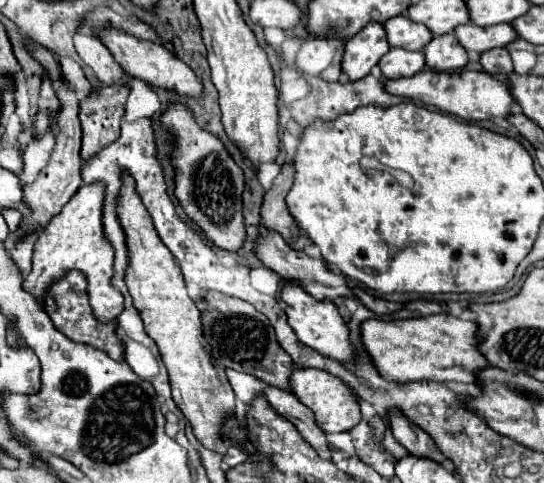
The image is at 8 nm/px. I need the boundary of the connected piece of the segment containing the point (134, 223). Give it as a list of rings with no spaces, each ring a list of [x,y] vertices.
[[[126,173],[122,175],[116,213],[124,229],[128,249],[128,269],[124,281],[128,293],[132,295],[132,303],[144,321],[144,329],[158,345],[160,357],[168,369],[172,397],[190,421],[196,439],[202,445],[216,445],[220,441],[220,433],[216,433],[216,429],[220,429],[220,417],[224,417],[224,413],[236,413],[236,397],[226,379],[224,367],[216,365],[206,351],[200,311],[186,293],[180,267],[168,247],[160,241],[152,217],[136,193],[136,183]]]

